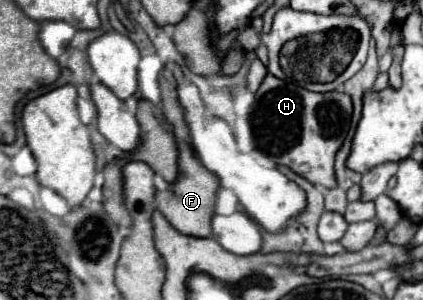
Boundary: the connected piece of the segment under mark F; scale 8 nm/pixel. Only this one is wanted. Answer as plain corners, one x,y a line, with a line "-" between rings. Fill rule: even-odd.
162,69
160,83
162,83
162,111
168,123
174,127
174,137
178,145
178,179
168,185
168,195
164,195
164,191
156,191
156,207
180,233
194,237
210,237
210,219
214,215
214,197
218,189
218,179
198,163
192,151
192,141
188,135
186,121
182,117
182,109
176,97
176,83
170,69

